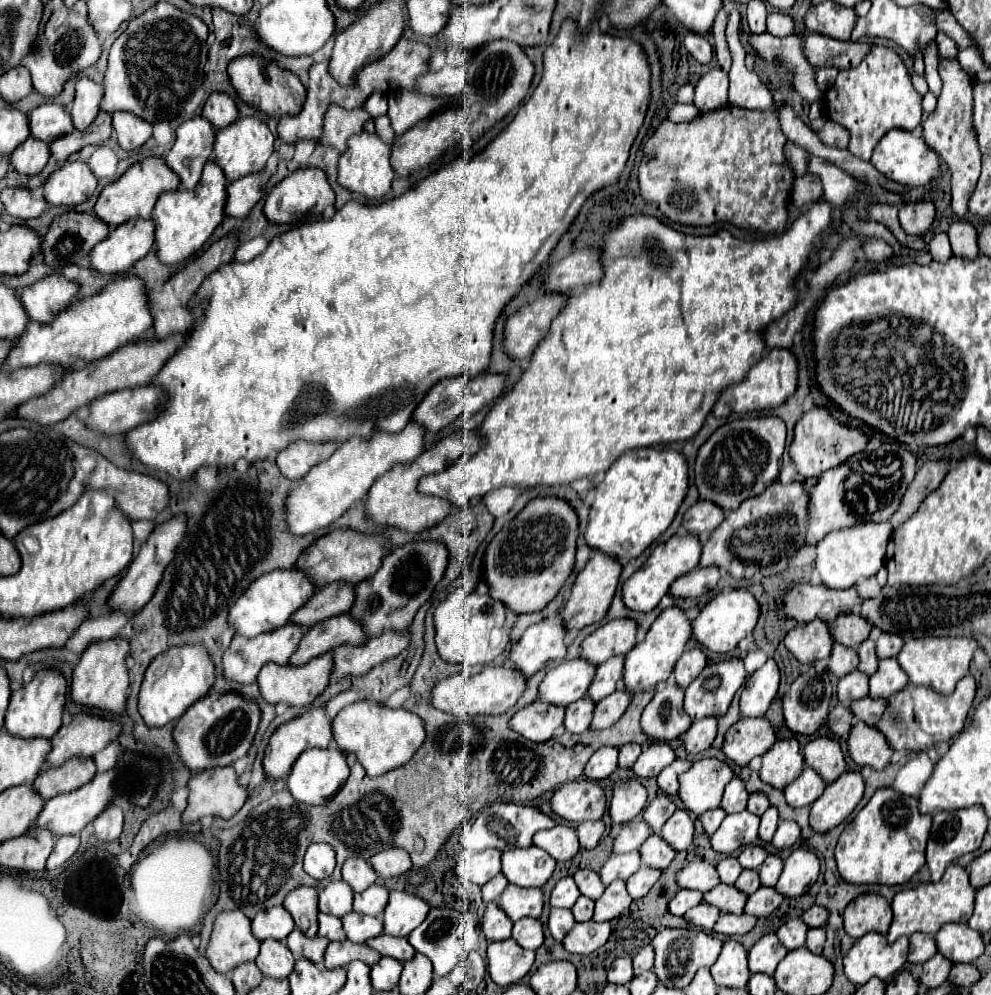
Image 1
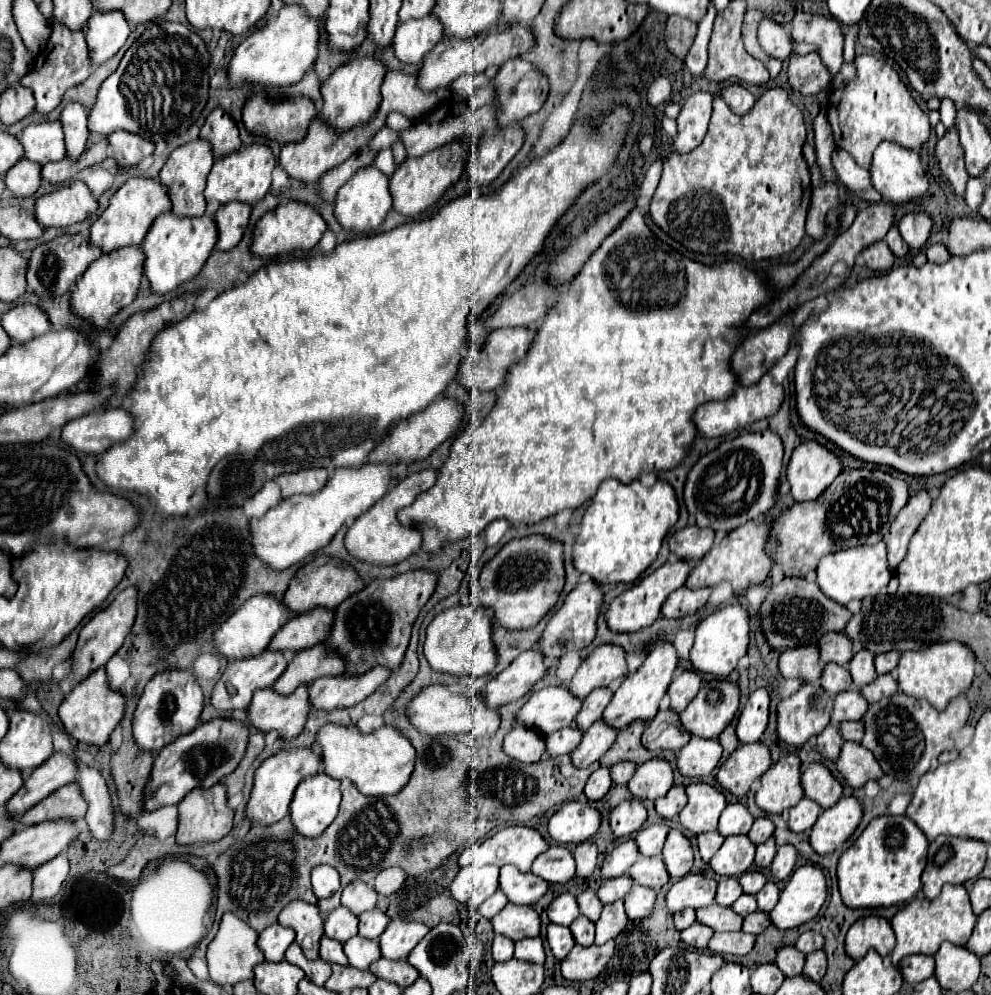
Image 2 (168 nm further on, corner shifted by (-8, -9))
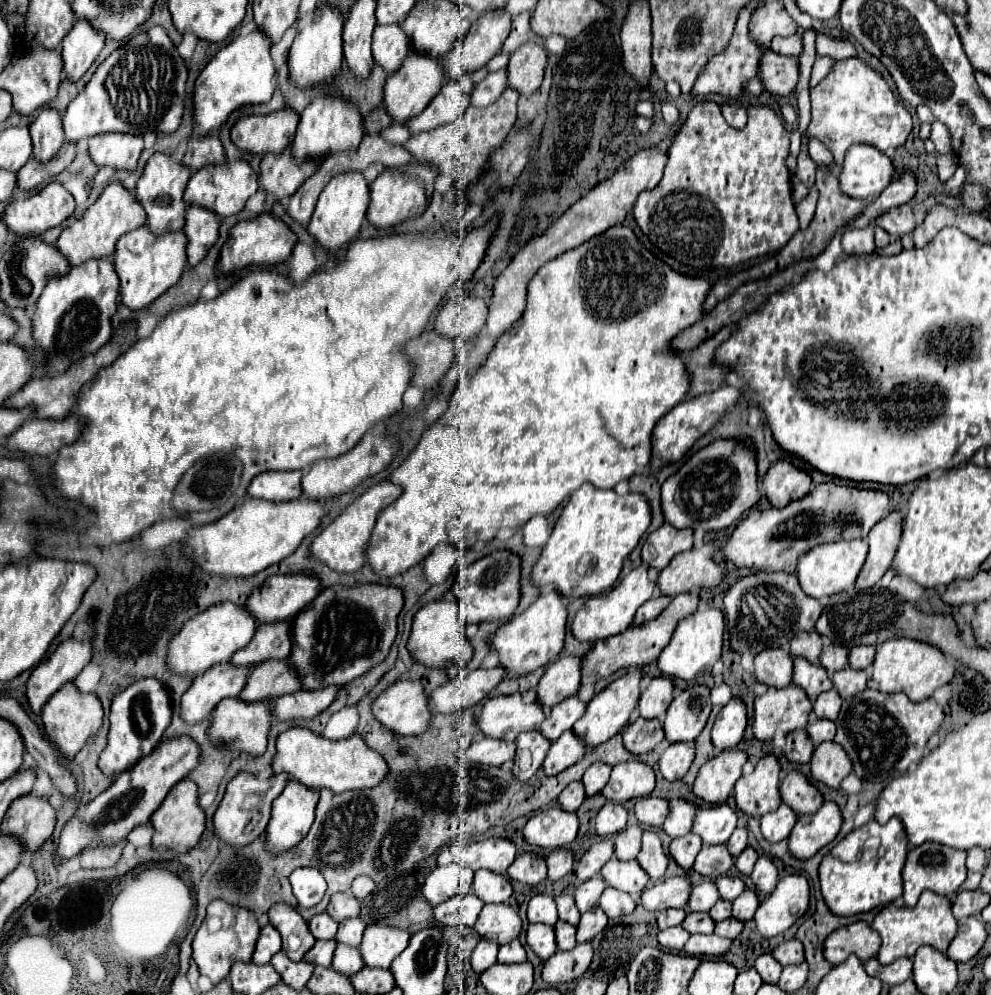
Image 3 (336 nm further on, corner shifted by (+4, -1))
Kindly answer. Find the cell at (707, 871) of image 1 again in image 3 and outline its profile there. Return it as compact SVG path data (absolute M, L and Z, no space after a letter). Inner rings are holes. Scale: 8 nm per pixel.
M670 877L664 881L656 881L642 893L642 905L648 911L664 911L670 907L686 909L690 891L692 883L686 877Z

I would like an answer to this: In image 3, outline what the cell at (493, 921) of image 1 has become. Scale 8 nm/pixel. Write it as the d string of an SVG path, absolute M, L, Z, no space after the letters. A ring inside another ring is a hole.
M480 939L480 943L476 945L476 949L472 953L472 959L470 959L472 969L476 973L486 971L486 967L496 963L496 953L498 953L498 945L496 943L490 943L490 939Z

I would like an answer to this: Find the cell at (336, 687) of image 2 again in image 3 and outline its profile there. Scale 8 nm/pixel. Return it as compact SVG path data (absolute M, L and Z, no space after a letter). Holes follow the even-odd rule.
M322 687L318 691L296 691L294 695L282 695L274 701L274 715L280 721L290 719L312 719L322 713L334 701L340 687Z

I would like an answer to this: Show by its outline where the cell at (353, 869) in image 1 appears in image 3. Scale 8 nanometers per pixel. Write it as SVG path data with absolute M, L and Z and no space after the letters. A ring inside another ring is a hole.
M338 893L330 897L330 905L326 909L336 921L348 919L348 917L356 917L360 913L360 901L354 899L354 895L350 893Z

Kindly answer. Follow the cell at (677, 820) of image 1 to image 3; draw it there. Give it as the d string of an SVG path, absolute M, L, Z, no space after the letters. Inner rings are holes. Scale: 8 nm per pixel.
M644 831L642 837L642 849L638 853L638 863L644 867L644 871L650 875L650 879L658 881L666 875L668 867L668 855L662 845L662 839L654 831Z

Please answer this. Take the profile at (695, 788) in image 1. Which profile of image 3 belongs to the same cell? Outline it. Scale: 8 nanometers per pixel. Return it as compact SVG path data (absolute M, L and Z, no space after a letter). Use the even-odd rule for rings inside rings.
M670 799L670 813L662 825L662 829L670 837L682 837L690 833L690 827L694 825L694 815L698 815L700 807L688 799Z

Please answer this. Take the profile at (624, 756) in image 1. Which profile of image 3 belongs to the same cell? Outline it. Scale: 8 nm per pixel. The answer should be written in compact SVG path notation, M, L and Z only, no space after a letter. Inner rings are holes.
M594 763L594 765L590 765L590 767L586 769L584 777L582 777L586 795L596 795L596 793L600 793L602 787L608 783L610 771L612 771L612 767L606 765L606 763Z

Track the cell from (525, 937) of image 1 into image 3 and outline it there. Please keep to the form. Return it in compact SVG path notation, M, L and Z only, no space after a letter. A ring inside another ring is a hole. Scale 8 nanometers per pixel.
M518 937L500 947L498 961L500 963L522 963L522 961L526 961L526 951L524 951L524 947L522 947Z

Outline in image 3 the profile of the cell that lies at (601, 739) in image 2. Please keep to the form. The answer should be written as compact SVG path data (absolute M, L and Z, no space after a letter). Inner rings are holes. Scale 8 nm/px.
M572 729L566 731L560 739L556 739L544 759L544 773L546 775L558 775L560 771L568 769L576 761L580 761L586 753L586 741L576 735Z

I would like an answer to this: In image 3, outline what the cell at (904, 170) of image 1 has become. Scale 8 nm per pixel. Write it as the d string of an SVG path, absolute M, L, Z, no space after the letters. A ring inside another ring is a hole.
M854 145L842 165L840 189L850 197L872 201L888 187L892 175L894 165L888 155L870 145Z

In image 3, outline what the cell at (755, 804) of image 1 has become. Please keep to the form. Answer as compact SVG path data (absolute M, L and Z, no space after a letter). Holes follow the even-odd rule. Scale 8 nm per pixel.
M736 827L732 837L728 839L728 851L734 857L738 857L746 849L746 845L748 845L748 831L746 831L746 827Z

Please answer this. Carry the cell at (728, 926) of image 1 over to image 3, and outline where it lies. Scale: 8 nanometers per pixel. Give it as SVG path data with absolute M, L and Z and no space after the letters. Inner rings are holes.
M716 933L710 935L690 935L684 945L684 953L688 955L724 955L732 945L732 939L722 939Z

